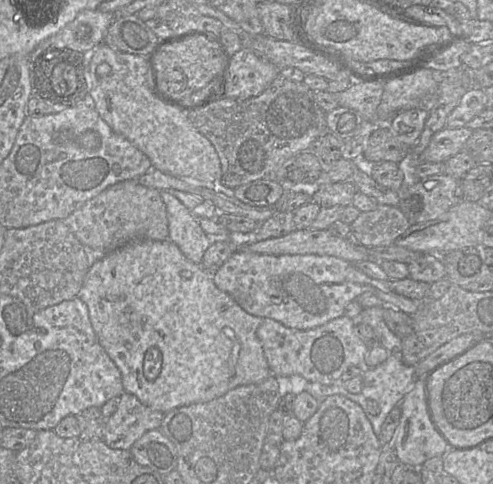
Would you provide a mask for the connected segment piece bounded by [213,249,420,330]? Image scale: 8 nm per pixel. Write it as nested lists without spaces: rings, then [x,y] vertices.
[[[237,249],[224,264],[213,274],[217,288],[229,294],[247,313],[270,318],[286,327],[308,330],[344,315],[345,307],[352,300],[365,292],[371,292],[380,298],[386,306],[399,309],[409,315],[419,308],[420,301],[412,300],[392,291],[388,281],[381,281],[367,276],[353,263],[327,255],[268,255]]]

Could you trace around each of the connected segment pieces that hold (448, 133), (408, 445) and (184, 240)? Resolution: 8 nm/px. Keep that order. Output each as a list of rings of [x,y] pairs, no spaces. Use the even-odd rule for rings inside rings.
[[[444,127],[436,132],[420,156],[420,162],[442,162],[464,150],[473,131],[468,127]]]
[[[416,379],[399,405],[401,407],[401,417],[391,445],[398,462],[408,468],[419,468],[430,458],[444,456],[449,451],[449,444],[431,419],[424,379]]]
[[[160,191],[166,205],[169,238],[190,261],[201,264],[213,238],[202,229],[198,218],[169,191]]]

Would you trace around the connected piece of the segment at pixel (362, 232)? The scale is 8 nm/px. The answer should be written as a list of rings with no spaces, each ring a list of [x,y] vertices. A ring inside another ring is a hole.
[[[379,204],[371,211],[361,212],[349,226],[350,237],[355,242],[365,247],[387,247],[393,245],[395,240],[410,227],[410,224],[399,207]]]

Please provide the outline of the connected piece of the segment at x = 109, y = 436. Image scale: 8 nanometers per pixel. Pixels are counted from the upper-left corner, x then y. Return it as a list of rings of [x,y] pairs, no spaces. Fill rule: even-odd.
[[[124,391],[116,411],[106,420],[103,441],[110,448],[130,450],[146,432],[158,429],[164,416]]]

